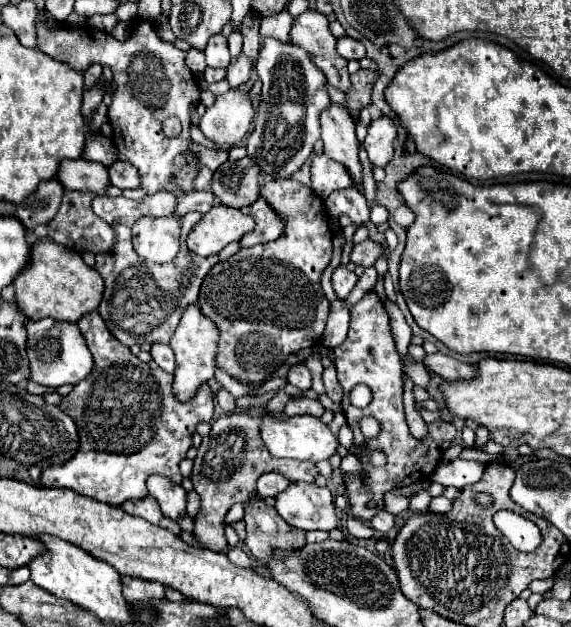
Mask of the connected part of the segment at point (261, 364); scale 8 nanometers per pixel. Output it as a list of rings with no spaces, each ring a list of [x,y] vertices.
[[[271,180],[261,186],[261,196],[279,212],[285,220],[283,234],[267,244],[241,248],[229,260],[217,262],[201,284],[199,308],[219,330],[219,346],[215,362],[231,378],[243,382],[263,382],[271,378],[283,364],[285,358],[301,348],[319,344],[325,322],[329,316],[329,300],[325,298],[319,280],[323,270],[329,266],[333,256],[333,234],[329,230],[329,216],[323,200],[305,184],[295,180]]]

